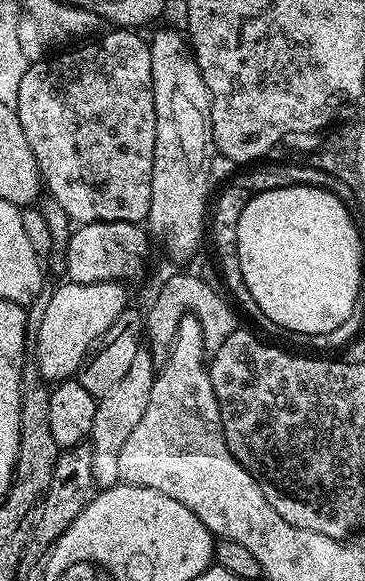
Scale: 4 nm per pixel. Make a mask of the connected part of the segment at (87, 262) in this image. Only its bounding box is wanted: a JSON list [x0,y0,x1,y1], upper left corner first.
[64,221,150,283]

